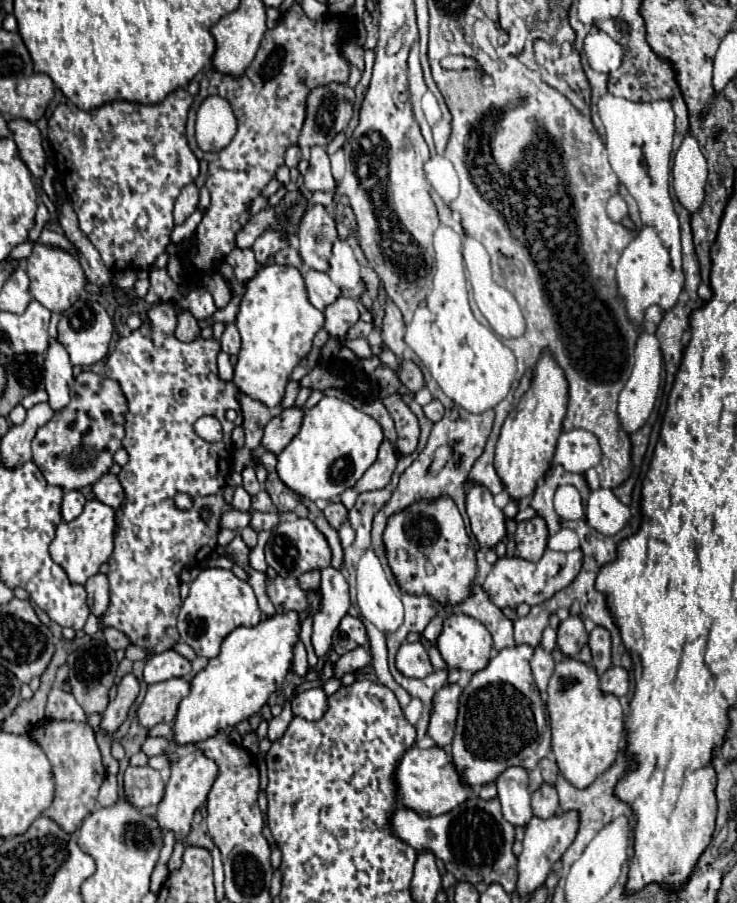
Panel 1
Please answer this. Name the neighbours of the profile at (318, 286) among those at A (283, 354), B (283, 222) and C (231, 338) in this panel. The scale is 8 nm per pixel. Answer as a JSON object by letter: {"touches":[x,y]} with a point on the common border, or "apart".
{"A":{"touches":[307,294]},"B":"apart","C":"apart"}

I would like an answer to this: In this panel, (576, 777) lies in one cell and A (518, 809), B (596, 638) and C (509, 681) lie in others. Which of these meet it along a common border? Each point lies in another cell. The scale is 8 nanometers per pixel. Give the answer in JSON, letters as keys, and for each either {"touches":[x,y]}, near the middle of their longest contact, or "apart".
{"A":"apart","B":{"touches":[595,669]},"C":{"touches":[548,725]}}

